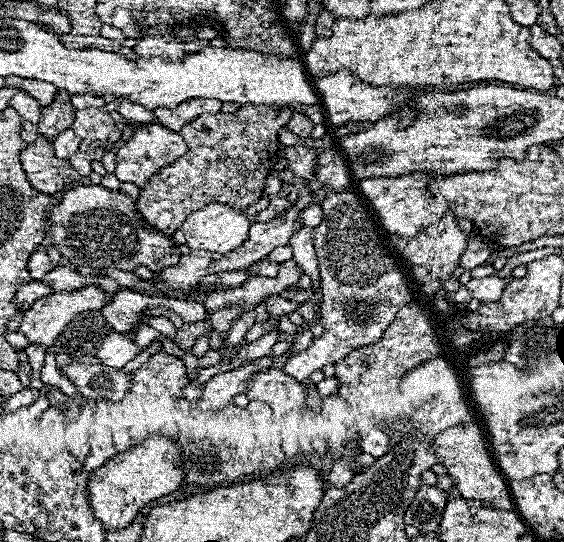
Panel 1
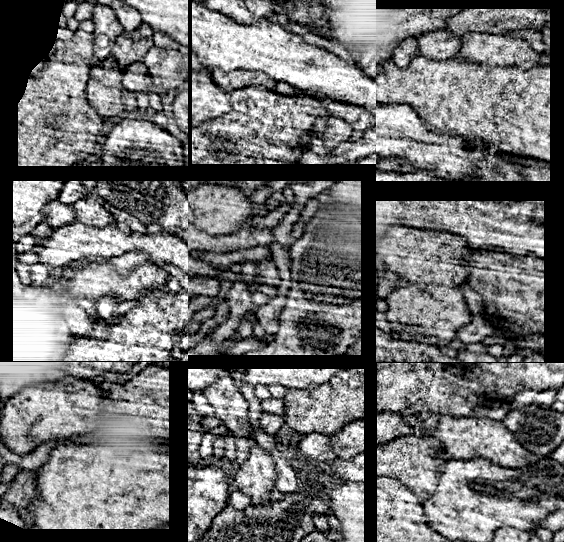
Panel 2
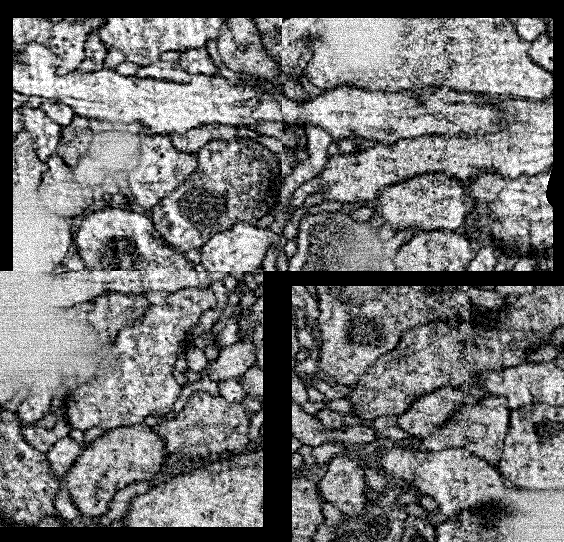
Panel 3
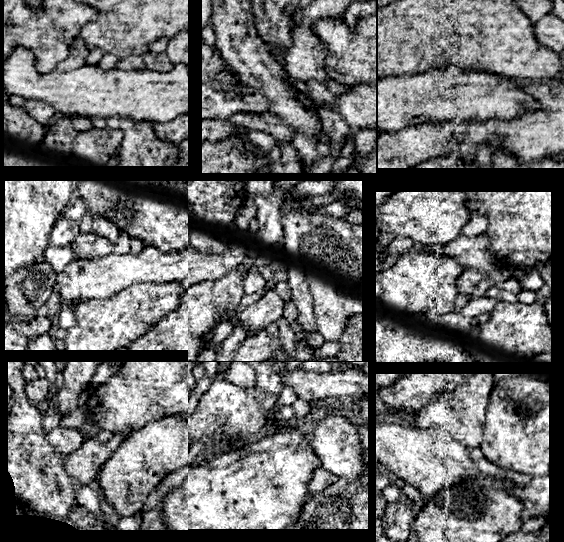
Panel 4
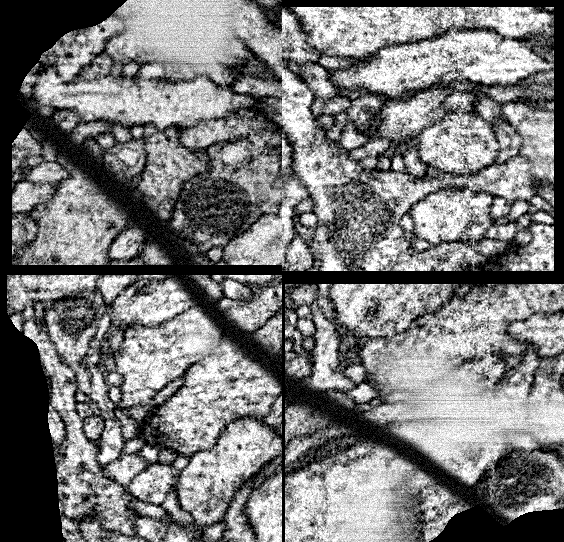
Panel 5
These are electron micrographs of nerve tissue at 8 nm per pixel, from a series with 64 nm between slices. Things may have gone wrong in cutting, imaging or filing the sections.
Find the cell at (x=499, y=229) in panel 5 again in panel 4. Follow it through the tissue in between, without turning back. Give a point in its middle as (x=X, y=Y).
(x=474, y=308)

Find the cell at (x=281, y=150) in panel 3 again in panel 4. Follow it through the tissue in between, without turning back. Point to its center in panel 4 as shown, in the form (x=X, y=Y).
(x=265, y=142)

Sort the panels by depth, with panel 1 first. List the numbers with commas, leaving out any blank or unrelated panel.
1, 2, 3, 4, 5

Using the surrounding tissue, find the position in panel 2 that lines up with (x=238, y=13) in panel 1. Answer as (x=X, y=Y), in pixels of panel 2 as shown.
(x=313, y=0)

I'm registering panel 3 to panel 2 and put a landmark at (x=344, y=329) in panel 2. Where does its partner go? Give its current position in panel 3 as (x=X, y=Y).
(x=385, y=324)

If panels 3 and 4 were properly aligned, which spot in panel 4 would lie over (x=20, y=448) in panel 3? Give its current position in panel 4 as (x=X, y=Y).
(x=49, y=446)

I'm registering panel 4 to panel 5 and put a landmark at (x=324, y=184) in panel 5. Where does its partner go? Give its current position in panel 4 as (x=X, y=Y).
(x=298, y=228)

